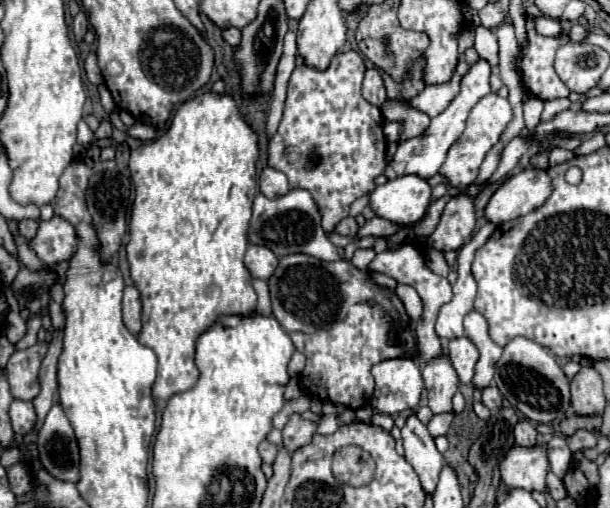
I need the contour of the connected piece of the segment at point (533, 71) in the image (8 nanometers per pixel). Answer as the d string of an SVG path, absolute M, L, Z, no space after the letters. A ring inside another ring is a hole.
M527 19L527 37L529 37L527 55L523 57L523 61L519 61L519 71L527 93L543 101L567 97L569 89L565 87L565 83L561 83L559 75L555 73L553 59L555 59L555 51L569 39L567 37L553 39L553 37L537 35L531 19Z

